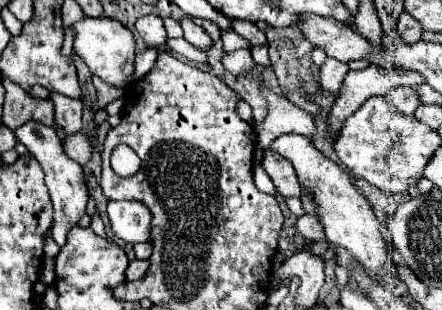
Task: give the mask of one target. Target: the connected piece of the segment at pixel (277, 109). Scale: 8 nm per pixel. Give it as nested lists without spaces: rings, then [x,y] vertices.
[[[265,89],[263,93],[269,105],[267,117],[253,127],[257,133],[257,145],[261,149],[269,149],[269,145],[283,133],[301,133],[309,137],[317,131],[317,125],[309,113],[293,105],[289,99],[271,93],[269,89]]]

